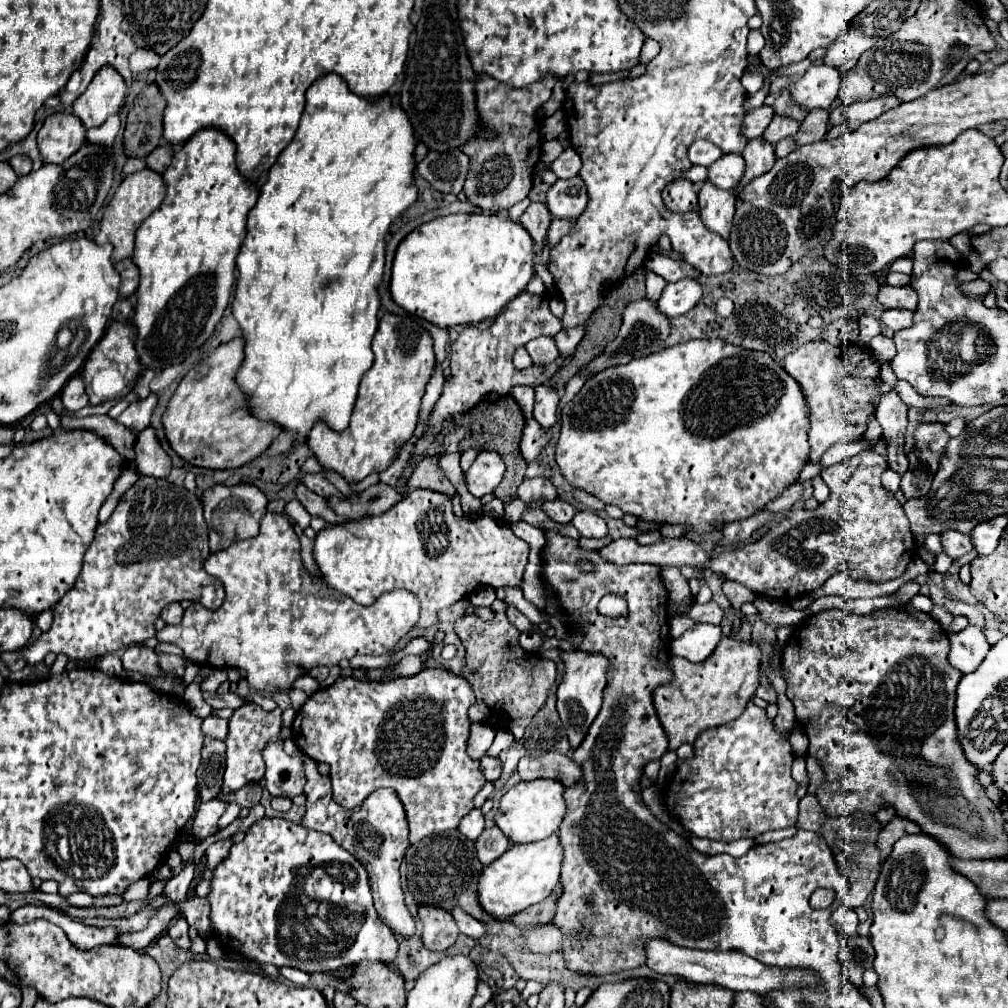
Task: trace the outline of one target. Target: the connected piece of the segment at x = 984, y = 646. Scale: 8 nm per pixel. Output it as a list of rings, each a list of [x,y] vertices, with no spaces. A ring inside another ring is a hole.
[[[966,627],[964,631],[950,637],[950,655],[948,661],[954,669],[958,669],[962,675],[972,673],[978,669],[986,653],[990,651],[990,645],[978,627]]]

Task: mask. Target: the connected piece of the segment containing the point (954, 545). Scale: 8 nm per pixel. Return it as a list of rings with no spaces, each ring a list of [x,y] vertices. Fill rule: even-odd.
[[[946,531],[940,535],[940,541],[942,541],[942,547],[944,547],[944,553],[950,557],[950,559],[960,559],[962,555],[966,555],[968,551],[972,551],[972,545],[970,545],[970,537],[968,535],[962,535],[962,533],[954,533],[954,531]]]

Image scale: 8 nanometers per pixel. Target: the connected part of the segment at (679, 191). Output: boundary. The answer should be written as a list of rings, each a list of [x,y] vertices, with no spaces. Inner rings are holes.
[[[676,179],[666,189],[662,191],[662,201],[668,211],[672,213],[686,213],[686,211],[696,211],[696,201],[698,195],[694,191],[694,185],[690,181]]]

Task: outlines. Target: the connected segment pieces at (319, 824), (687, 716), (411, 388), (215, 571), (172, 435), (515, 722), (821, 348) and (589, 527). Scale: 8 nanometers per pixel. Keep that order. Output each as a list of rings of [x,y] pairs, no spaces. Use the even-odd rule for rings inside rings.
[[[306,759],[304,769],[306,769],[306,779],[308,779],[306,789],[304,789],[306,813],[300,825],[306,829],[332,835],[332,839],[338,845],[350,851],[368,871],[368,883],[372,889],[378,917],[390,927],[394,935],[412,937],[416,933],[416,923],[404,903],[404,891],[400,887],[400,875],[398,875],[398,867],[410,845],[408,843],[408,821],[406,821],[402,801],[398,801],[398,795],[394,793],[394,789],[378,789],[378,793],[372,793],[370,799],[366,799],[366,803],[370,803],[366,809],[342,809],[332,799],[330,777],[320,775],[312,759]]]
[[[722,637],[716,651],[700,665],[686,661],[684,657],[670,657],[670,669],[674,679],[654,689],[654,707],[662,729],[668,735],[668,749],[676,751],[682,743],[694,743],[700,733],[726,725],[742,715],[748,699],[754,697],[760,679],[760,649],[758,645],[740,643],[730,637]]]
[[[384,313],[380,319],[372,350],[374,363],[360,381],[350,427],[342,433],[334,433],[326,425],[318,423],[308,437],[308,447],[322,469],[342,475],[350,485],[360,483],[370,473],[386,471],[398,457],[400,447],[414,435],[420,401],[436,367],[430,335],[410,319],[400,319],[390,313]]]
[[[266,513],[260,525],[260,533],[252,539],[244,539],[228,547],[226,551],[212,553],[204,569],[224,583],[226,599],[220,609],[206,609],[200,603],[192,603],[180,625],[166,625],[156,633],[158,641],[174,643],[182,649],[184,657],[196,665],[208,665],[214,669],[236,667],[246,671],[246,679],[252,689],[262,693],[288,691],[296,677],[304,675],[316,665],[338,665],[342,659],[354,655],[386,655],[398,639],[406,637],[418,621],[418,599],[406,590],[384,593],[374,605],[362,607],[340,593],[334,593],[322,577],[310,577],[300,561],[300,541],[288,521],[278,513]]]
[[[236,337],[228,343],[218,345],[214,349],[214,353],[210,357],[206,357],[204,367],[200,361],[196,369],[188,371],[184,375],[184,379],[180,381],[178,389],[174,391],[174,395],[168,403],[168,409],[162,415],[162,425],[164,425],[170,447],[190,465],[204,467],[204,469],[236,469],[236,467],[242,467],[244,463],[256,459],[258,455],[262,455],[270,447],[270,443],[280,435],[278,425],[258,421],[248,411],[246,399],[234,381],[234,373],[236,373],[238,365],[242,365],[242,337]]]
[[[494,601],[494,619],[484,621],[476,615],[464,615],[454,621],[454,631],[466,647],[462,675],[472,683],[476,703],[468,709],[470,723],[484,723],[494,729],[504,729],[520,739],[534,713],[546,703],[548,689],[556,679],[556,665],[538,653],[526,653],[520,643],[520,631],[506,619],[506,603]]]
[[[810,341],[782,359],[782,367],[794,377],[806,399],[810,419],[810,455],[808,461],[816,463],[822,453],[838,441],[854,441],[864,435],[868,419],[874,415],[880,401],[880,365],[868,349],[852,347],[850,351],[834,347],[824,341]]]
[[[578,511],[572,519],[572,525],[580,531],[582,537],[604,537],[608,533],[606,529],[606,521],[602,515],[598,515],[596,511]]]

